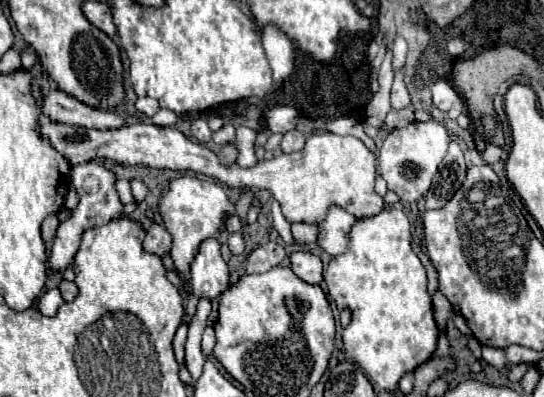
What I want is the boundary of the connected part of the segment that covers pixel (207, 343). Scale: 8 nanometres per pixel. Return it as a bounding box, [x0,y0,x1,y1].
[202,326,216,358]

